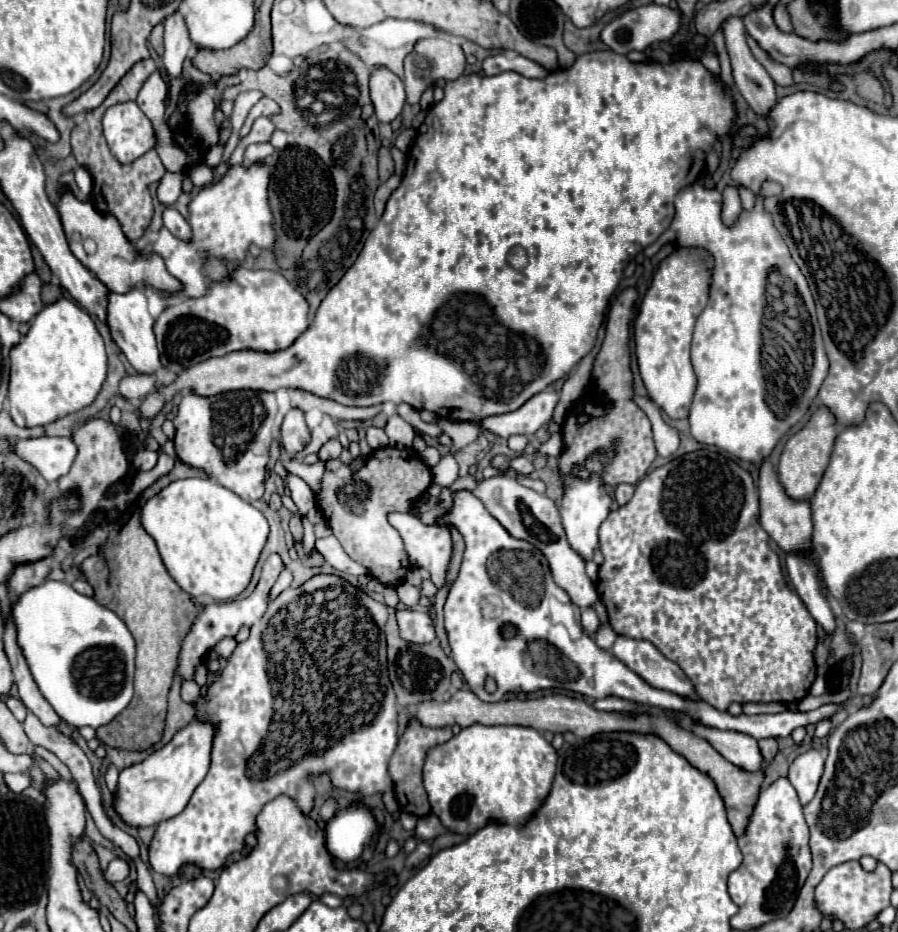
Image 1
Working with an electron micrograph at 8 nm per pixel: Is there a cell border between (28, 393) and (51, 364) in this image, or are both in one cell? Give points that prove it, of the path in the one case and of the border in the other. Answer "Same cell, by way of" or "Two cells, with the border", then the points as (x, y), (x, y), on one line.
Same cell, by way of (44, 382)

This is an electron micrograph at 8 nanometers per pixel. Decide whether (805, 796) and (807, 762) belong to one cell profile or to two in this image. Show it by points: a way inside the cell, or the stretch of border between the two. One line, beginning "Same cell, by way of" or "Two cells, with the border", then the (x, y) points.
Same cell, by way of (803, 779)

